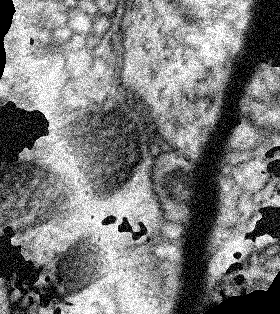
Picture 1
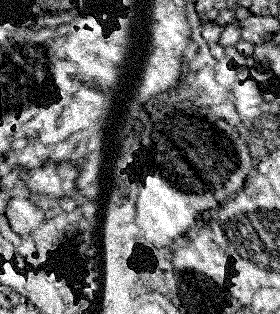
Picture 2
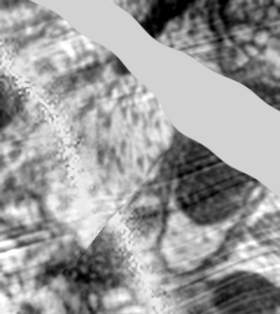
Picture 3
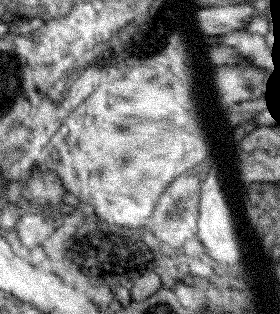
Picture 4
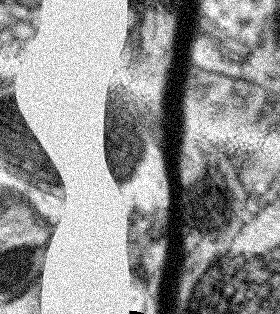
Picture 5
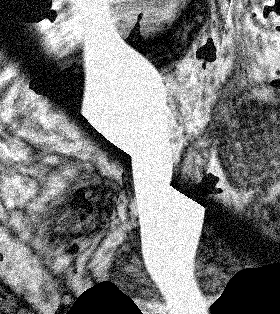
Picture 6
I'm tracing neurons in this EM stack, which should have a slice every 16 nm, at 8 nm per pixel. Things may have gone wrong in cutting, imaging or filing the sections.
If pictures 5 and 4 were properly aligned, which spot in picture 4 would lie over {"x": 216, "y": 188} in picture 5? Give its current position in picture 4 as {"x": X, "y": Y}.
{"x": 90, "y": 235}

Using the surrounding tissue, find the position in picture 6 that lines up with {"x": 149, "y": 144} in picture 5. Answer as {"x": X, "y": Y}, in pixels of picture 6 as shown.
{"x": 215, "y": 152}

